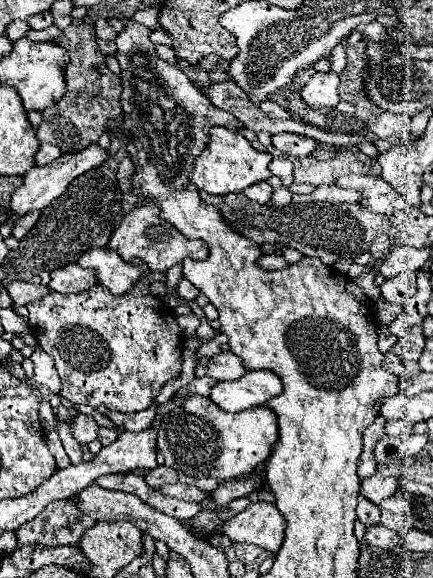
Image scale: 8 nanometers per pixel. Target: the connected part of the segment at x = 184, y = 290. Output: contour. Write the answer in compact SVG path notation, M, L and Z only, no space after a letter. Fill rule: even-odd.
M182 278L182 280L180 280L180 284L178 284L176 292L178 292L178 296L180 296L180 298L184 298L184 300L194 300L194 298L200 294L200 290L198 290L190 280L186 280L186 278Z

